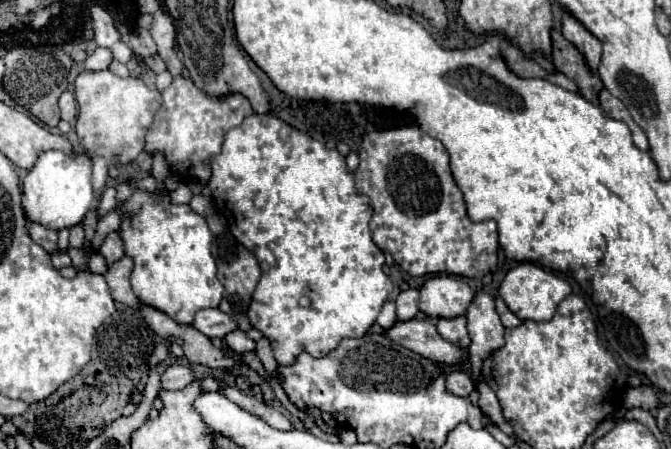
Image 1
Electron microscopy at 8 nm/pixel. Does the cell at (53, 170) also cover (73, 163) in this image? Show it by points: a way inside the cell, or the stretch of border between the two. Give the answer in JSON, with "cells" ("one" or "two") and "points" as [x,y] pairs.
{"cells":"one","points":[[66,175]]}

